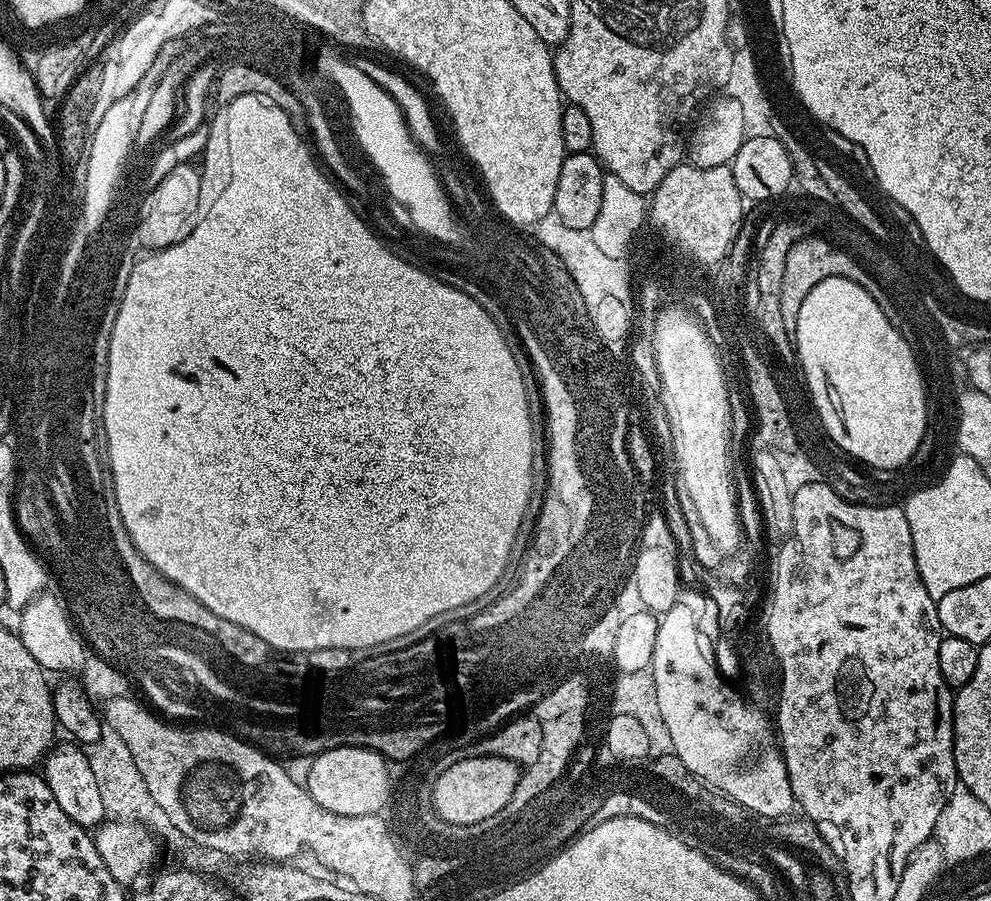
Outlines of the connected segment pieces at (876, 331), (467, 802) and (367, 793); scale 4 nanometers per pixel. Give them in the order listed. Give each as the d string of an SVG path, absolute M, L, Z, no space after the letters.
M826 278L826 282L818 282L810 294L805 295L805 301L801 304L802 310L799 315L797 326L796 350L802 354L802 366L808 371L808 380L812 392L816 392L818 410L824 412L826 427L832 428L832 436L844 444L856 456L864 456L864 460L872 460L872 464L891 464L896 470L900 470L912 460L915 451L919 448L919 443L925 439L924 429L924 400L921 397L923 388L920 387L920 376L916 376L917 364L912 364L912 357L908 356L908 348L904 348L904 338L902 334L887 320L887 311L870 298L870 294L858 282L850 282L850 278Z
M466 758L462 762L448 764L432 788L431 811L448 823L480 822L484 816L496 814L500 807L506 806L508 799L520 784L521 773L520 765L506 758Z
M342 747L319 753L308 765L308 792L326 810L347 816L383 813L388 800L388 768L383 756L371 748Z

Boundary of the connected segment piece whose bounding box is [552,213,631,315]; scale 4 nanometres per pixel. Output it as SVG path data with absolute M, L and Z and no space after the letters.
M554 213L552 215L552 249L562 258L566 268L570 271L584 302L593 315L597 308L606 306L614 300L623 303L631 301L630 290L630 268L628 262L623 259L612 258L603 254L602 250L595 245L591 230L575 230L561 224L560 217Z

